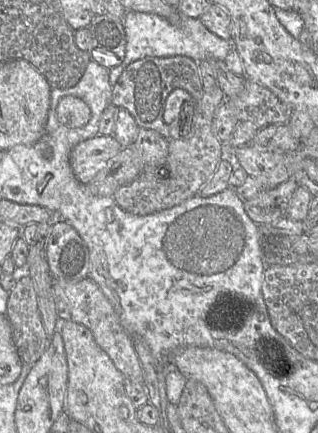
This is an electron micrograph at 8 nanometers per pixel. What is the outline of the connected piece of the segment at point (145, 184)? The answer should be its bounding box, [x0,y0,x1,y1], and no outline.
[113,85,227,215]

